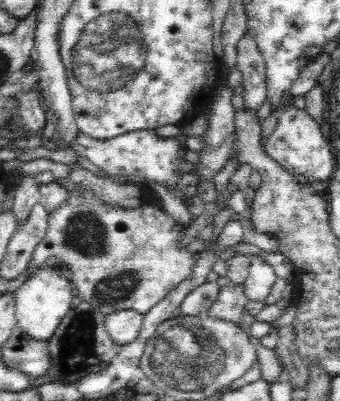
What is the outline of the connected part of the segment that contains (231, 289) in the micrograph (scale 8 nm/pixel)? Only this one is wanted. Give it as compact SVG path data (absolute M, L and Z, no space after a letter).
M230 281L227 285L220 287L219 296L208 313L211 317L237 322L249 301L244 283L237 284L235 281Z

